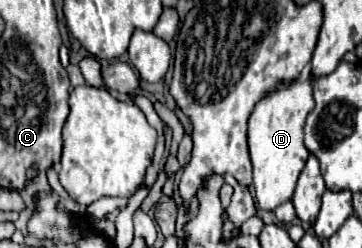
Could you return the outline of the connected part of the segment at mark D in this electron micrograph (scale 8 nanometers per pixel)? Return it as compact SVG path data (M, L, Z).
M310 75L308 79L294 79L290 83L278 83L274 91L270 91L266 97L262 97L258 101L258 105L254 107L250 121L248 121L248 147L250 147L250 159L252 159L252 167L254 167L254 189L256 189L256 205L260 209L276 209L280 203L288 201L294 193L296 181L300 171L306 165L308 159L308 149L302 141L304 137L304 121L310 113L310 109L314 109L314 97L312 97L312 81L314 77Z

